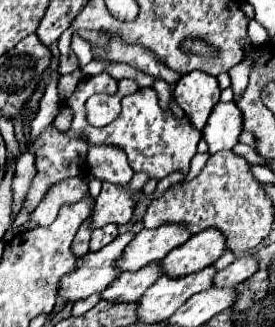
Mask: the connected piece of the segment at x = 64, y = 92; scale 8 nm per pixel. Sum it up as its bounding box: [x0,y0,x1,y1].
[58,69,84,104]

